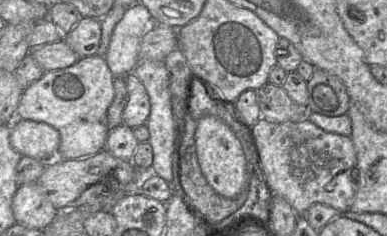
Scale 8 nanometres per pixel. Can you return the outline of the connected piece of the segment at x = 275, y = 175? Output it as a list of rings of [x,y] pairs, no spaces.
[[[263,117],[250,126],[250,132],[257,146],[260,167],[268,187],[274,195],[284,198],[298,216],[305,216],[309,207],[315,203],[329,205],[340,214],[350,212],[358,185],[357,158],[350,136],[325,131],[309,119],[277,123]]]

